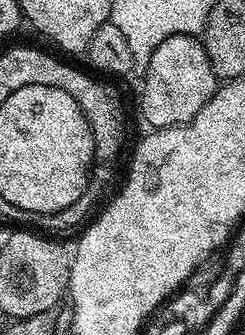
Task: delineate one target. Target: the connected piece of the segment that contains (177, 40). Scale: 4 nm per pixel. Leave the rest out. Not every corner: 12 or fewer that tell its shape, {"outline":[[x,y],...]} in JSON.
{"outline":[[194,35],[159,43],[143,70],[153,129],[195,119],[219,86]]}

